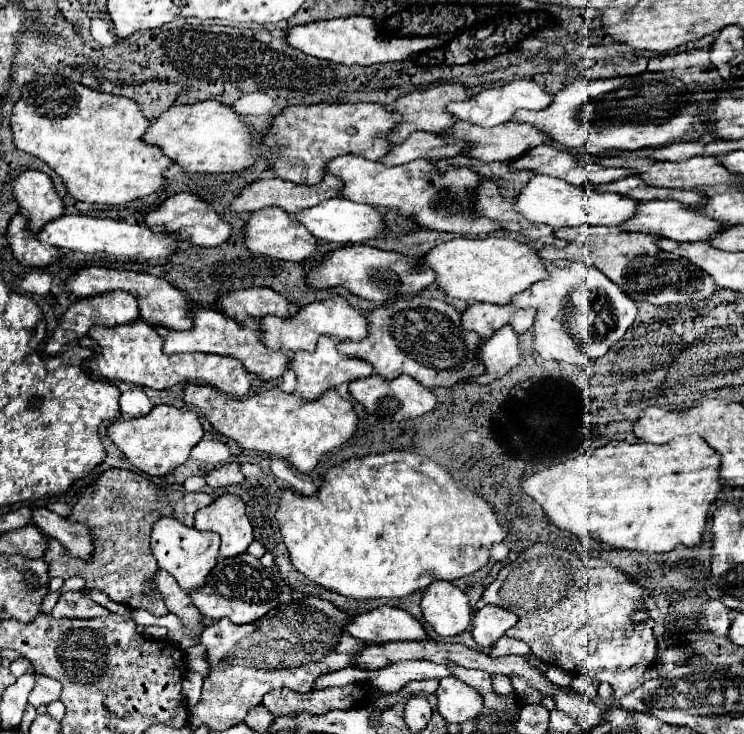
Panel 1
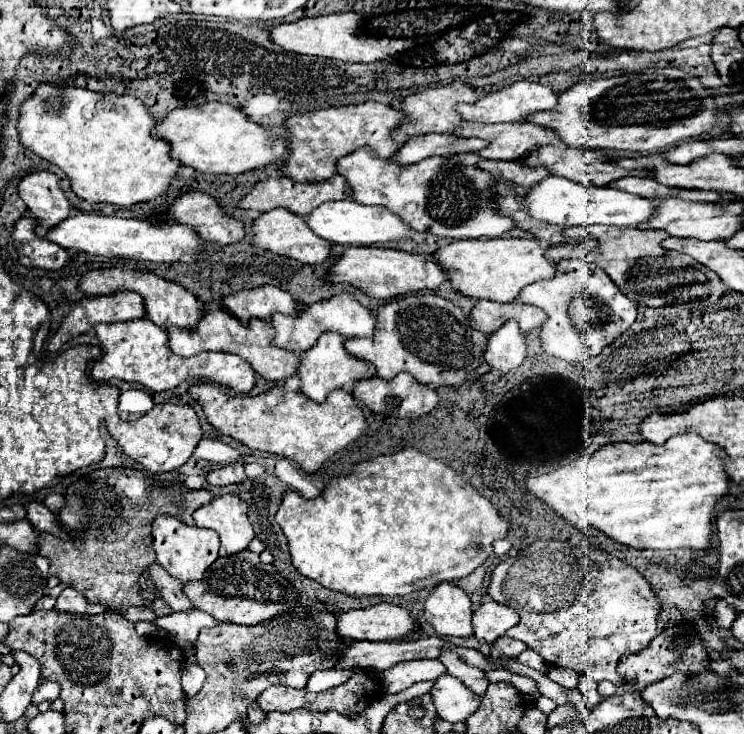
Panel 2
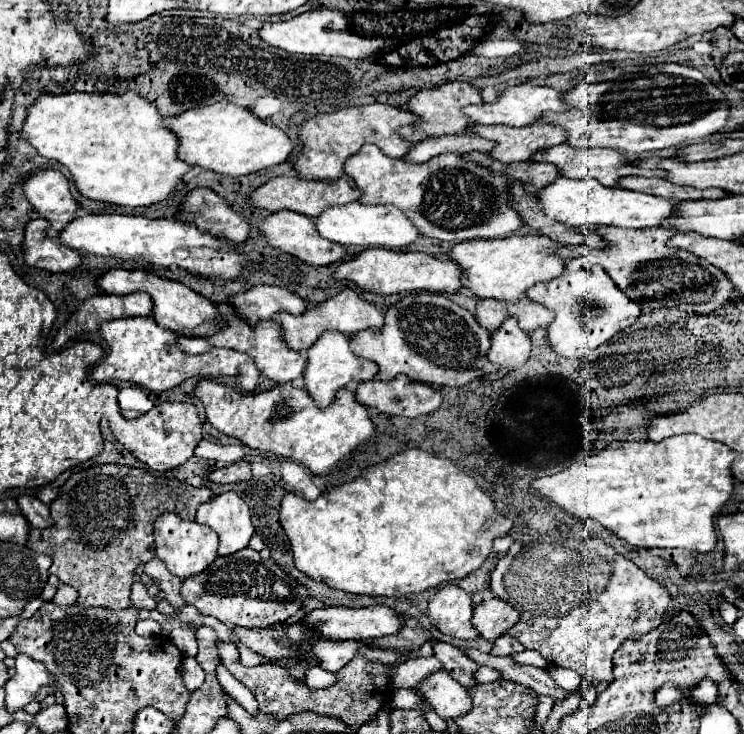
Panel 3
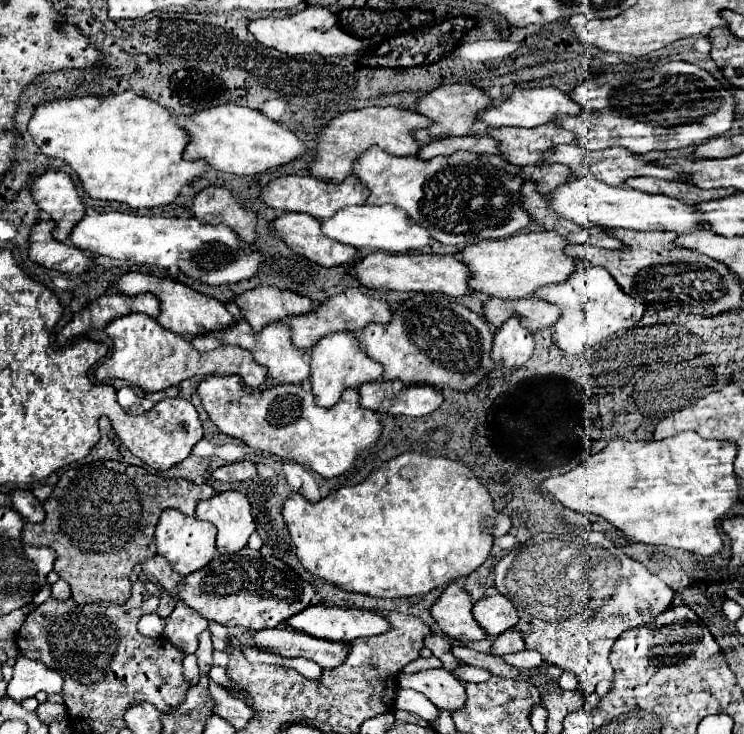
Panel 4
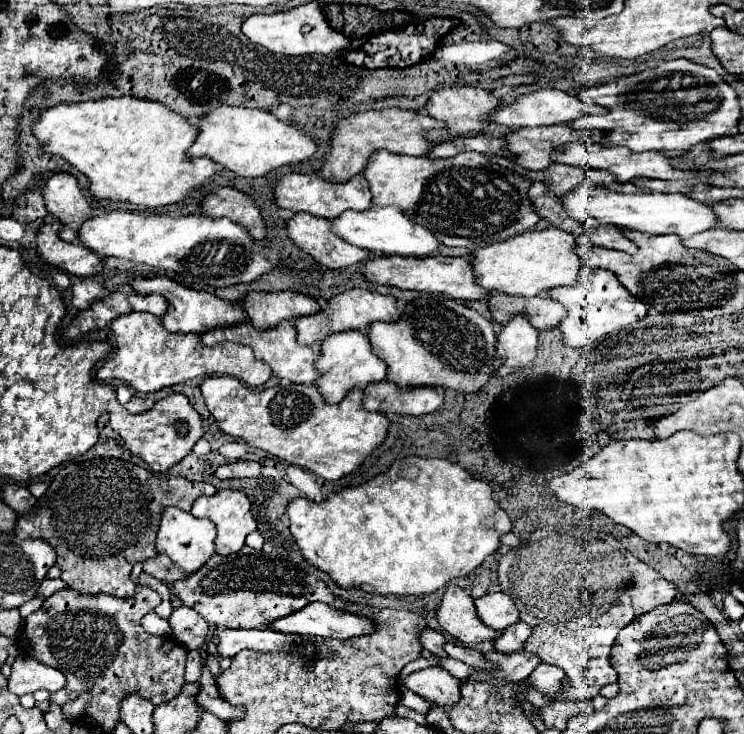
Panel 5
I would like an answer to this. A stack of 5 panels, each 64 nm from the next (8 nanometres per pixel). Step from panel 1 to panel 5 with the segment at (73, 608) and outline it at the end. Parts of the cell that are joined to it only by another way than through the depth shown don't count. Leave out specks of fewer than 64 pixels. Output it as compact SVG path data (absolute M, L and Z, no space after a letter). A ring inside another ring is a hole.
M44 578L44 582L42 582L40 588L38 588L38 594L44 596L44 598L48 598L48 596L52 596L52 594L64 590L64 588L66 588L66 584L64 584L62 580L50 580L50 578Z

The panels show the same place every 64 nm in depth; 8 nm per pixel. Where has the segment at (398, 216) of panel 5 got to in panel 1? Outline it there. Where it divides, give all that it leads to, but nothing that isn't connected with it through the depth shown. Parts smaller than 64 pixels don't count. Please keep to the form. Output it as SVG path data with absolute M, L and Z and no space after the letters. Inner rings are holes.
M332 198L332 200L324 200L312 208L306 208L304 212L296 212L292 214L292 218L306 226L308 232L312 236L316 236L318 240L326 240L326 242L334 242L338 246L348 246L348 244L356 244L356 242L364 242L364 240L372 240L382 232L382 212L374 206L364 206L364 204L356 204L352 200L346 198Z

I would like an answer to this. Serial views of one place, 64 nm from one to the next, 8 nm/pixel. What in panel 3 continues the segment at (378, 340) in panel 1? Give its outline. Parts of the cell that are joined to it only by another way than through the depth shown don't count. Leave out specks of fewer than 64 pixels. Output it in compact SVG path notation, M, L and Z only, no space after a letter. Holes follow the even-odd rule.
M420 292L420 294L408 294L408 296L400 298L398 302L394 302L392 306L388 306L388 310L384 312L384 326L366 330L366 332L358 332L356 336L350 338L350 344L352 344L352 352L356 352L356 356L378 364L380 380L392 380L398 374L406 374L410 380L424 382L432 388L442 388L442 386L460 388L476 378L484 376L486 366L488 366L486 352L490 350L490 332L480 328L476 318L462 306L454 304L450 298L446 298L442 294Z

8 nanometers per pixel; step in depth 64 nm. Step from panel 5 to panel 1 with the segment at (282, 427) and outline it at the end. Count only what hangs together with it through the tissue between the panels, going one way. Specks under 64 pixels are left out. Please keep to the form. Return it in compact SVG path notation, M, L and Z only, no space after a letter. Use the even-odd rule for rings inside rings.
M186 384L184 402L196 406L220 434L232 438L240 448L280 456L298 472L312 472L320 456L342 446L358 424L352 404L338 396L336 390L328 390L318 400L308 402L298 394L286 394L278 388L252 398L232 398L212 386Z

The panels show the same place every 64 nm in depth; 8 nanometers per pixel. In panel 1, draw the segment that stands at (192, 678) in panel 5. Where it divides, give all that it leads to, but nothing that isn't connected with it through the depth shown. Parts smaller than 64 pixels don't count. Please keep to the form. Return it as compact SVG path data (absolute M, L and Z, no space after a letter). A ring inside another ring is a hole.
M190 672L184 676L184 700L192 708L192 704L200 702L200 690L202 690L202 676L196 672Z

